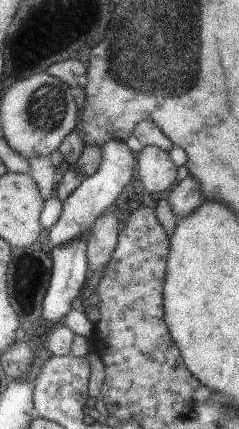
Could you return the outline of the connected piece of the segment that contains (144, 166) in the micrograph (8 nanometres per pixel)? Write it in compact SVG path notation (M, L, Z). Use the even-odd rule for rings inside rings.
M146 145L140 151L139 157L139 169L140 180L142 187L154 197L158 197L158 191L162 196L162 191L168 191L172 187L172 183L176 181L176 165L172 163L168 151L162 149L162 147L155 147L154 145Z

